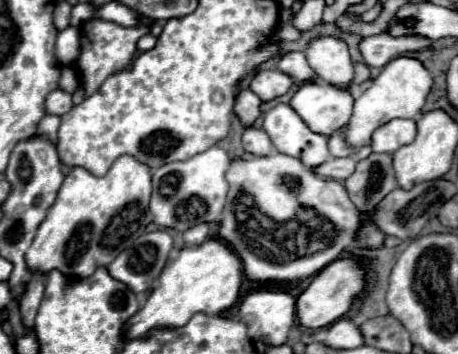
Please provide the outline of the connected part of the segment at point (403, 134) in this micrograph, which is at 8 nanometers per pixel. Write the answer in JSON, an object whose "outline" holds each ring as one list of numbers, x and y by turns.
{"outline":[[393,119,373,133,373,153,395,153,399,147,411,143,417,135,413,119]]}

